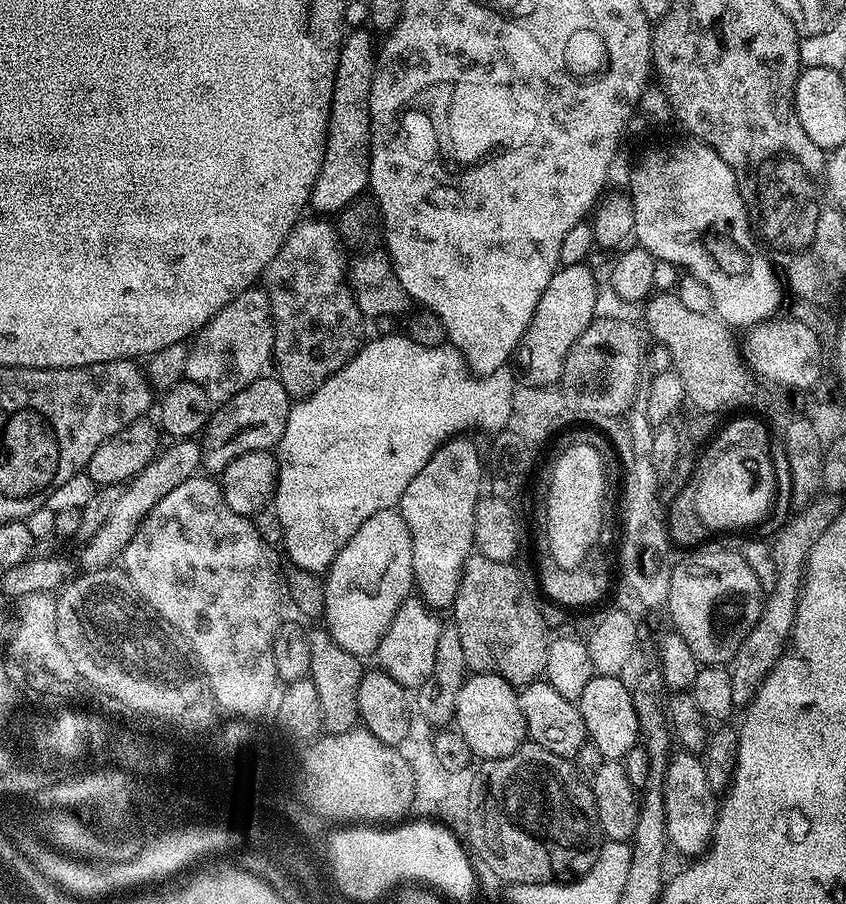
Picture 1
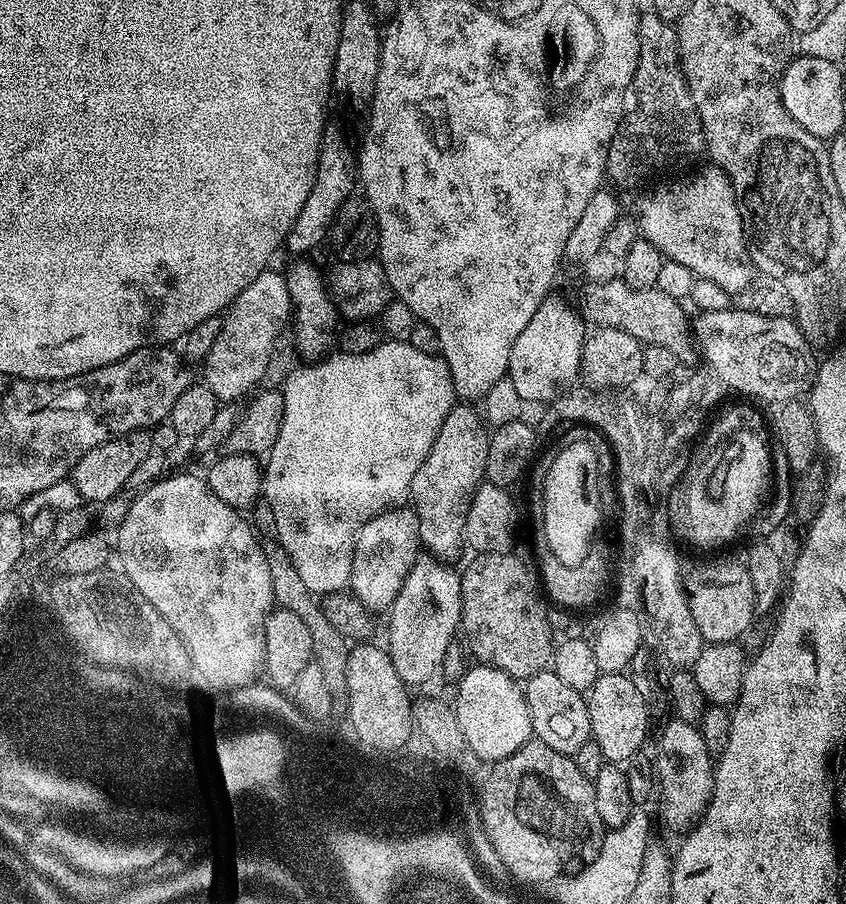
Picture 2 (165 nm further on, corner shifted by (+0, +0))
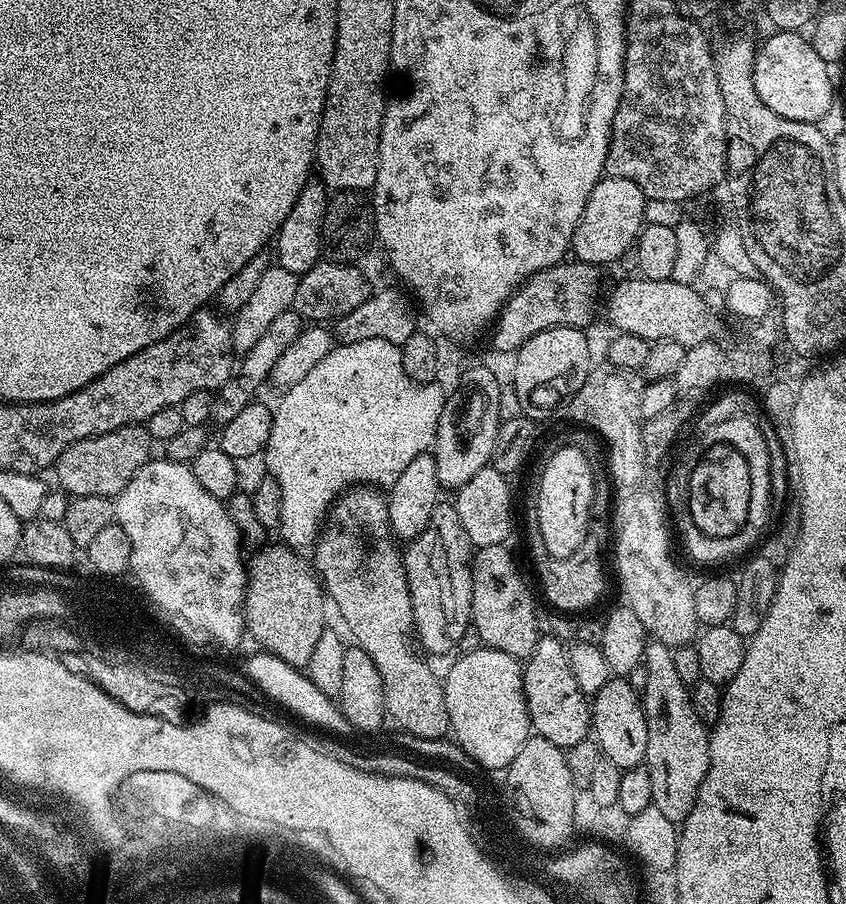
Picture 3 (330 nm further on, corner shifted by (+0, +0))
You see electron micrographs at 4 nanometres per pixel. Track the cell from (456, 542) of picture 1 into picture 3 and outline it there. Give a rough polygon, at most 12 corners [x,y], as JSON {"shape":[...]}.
{"shape":[[472,366],[472,444],[434,428],[441,489],[489,467],[498,438],[501,381]]}

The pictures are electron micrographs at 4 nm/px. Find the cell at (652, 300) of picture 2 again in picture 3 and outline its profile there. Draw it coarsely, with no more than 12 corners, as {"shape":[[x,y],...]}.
{"shape":[[561,262],[524,281],[494,321],[515,353],[551,328],[587,329],[601,269]]}

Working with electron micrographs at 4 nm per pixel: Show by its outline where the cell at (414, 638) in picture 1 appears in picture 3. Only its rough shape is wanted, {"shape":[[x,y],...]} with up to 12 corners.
{"shape":[[455,503],[407,545],[412,627],[448,652],[472,622],[474,549]]}

